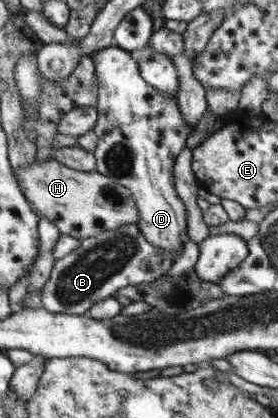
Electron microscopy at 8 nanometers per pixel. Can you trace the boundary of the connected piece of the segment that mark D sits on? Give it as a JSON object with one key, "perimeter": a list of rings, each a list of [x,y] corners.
{"perimeter":[[[110,45],[109,47],[103,48],[103,50],[98,50],[98,52],[92,53],[90,56],[92,58],[92,63],[94,63],[95,81],[97,82],[97,101],[94,104],[97,112],[97,119],[95,126],[92,129],[92,132],[94,132],[97,138],[97,144],[93,151],[93,157],[95,158],[95,171],[107,176],[112,182],[115,182],[117,185],[123,186],[126,190],[130,191],[132,200],[134,200],[134,206],[136,206],[136,210],[138,211],[139,219],[137,220],[136,225],[139,228],[141,235],[150,244],[153,244],[156,248],[162,250],[164,258],[166,257],[166,252],[171,252],[173,256],[178,256],[182,249],[182,234],[187,232],[187,212],[182,200],[178,198],[175,191],[175,184],[173,181],[173,162],[176,155],[185,146],[184,141],[188,134],[190,134],[191,130],[185,124],[184,119],[180,116],[180,111],[178,111],[178,107],[176,106],[176,95],[169,96],[169,94],[163,94],[163,92],[159,92],[159,90],[156,90],[146,84],[139,75],[139,69],[136,61],[130,57],[128,51],[124,51],[122,48]]]}

